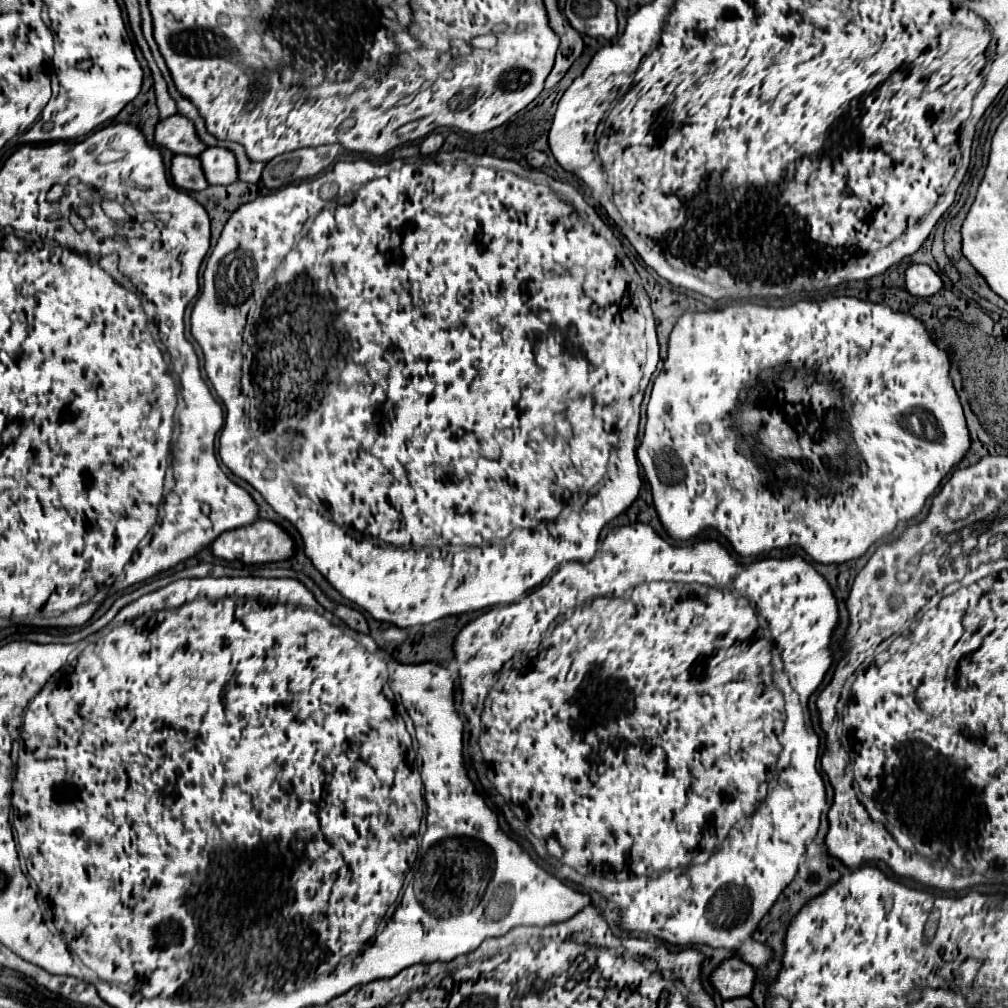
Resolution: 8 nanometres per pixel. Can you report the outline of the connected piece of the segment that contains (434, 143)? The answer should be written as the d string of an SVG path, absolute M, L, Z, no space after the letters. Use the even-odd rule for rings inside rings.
M430 135L430 137L426 137L422 143L420 143L420 153L422 155L432 155L432 153L436 153L440 147L442 147L442 143L444 143L444 137L442 135Z

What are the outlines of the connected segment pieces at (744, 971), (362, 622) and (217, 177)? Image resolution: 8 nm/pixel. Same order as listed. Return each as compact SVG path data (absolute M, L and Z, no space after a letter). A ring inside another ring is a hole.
M732 957L722 961L722 965L712 975L712 985L722 995L722 999L748 997L756 981L756 971L752 965L740 961L740 957Z
M340 605L338 611L340 611L342 621L348 627L352 627L354 631L360 631L360 633L366 633L368 635L368 623L366 623L366 619L364 619L364 615L360 611L356 611L352 607L346 607L346 605Z
M208 147L200 155L200 161L210 185L230 185L238 181L238 163L232 151L224 147Z

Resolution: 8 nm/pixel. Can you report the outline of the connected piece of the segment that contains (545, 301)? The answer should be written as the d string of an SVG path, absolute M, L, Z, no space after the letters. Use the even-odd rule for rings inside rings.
M436 153L434 157L426 157L426 159L422 159L422 157L394 159L390 163L380 163L380 165L374 165L364 159L338 161L330 171L322 173L320 177L316 177L312 181L300 181L300 183L288 185L284 189L260 195L254 201L240 205L230 215L212 255L208 257L206 271L204 271L204 293L198 297L198 301L192 309L192 335L204 351L206 373L208 373L218 397L222 399L222 403L226 407L226 423L224 423L224 429L220 435L220 457L222 457L224 465L236 477L248 481L256 491L260 491L260 495L268 501L268 505L278 515L286 517L300 531L300 535L304 539L306 555L312 559L316 569L330 581L330 585L336 591L340 591L348 601L356 603L360 609L368 611L374 619L392 623L402 629L414 627L414 625L426 625L426 623L438 621L448 615L480 611L480 609L492 607L492 605L508 605L514 599L518 599L522 593L538 587L560 563L590 561L596 555L596 547L598 547L602 529L636 501L638 491L642 487L636 454L640 407L652 373L656 371L660 349L650 301L642 301L642 297L638 301L636 293L640 291L640 277L638 277L632 261L624 253L622 243L614 237L612 229L586 203L582 193L572 185L552 179L550 175L542 175L540 181L530 179L530 177L532 177L532 169L524 169L516 161L498 159L498 157L490 157L490 155L478 157L474 153L456 153L450 157L446 153ZM332 181L338 185L336 199L334 201L320 199L318 189L324 183L332 183ZM368 537L378 539L384 545L372 545L372 541L368 541Z

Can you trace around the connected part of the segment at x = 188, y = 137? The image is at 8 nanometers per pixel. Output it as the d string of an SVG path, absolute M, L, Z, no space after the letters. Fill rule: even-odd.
M178 113L168 119L162 119L156 125L154 141L158 145L168 147L172 153L182 153L182 155L196 155L198 157L206 149L206 145L196 135L192 121L188 121L186 117L178 115Z

